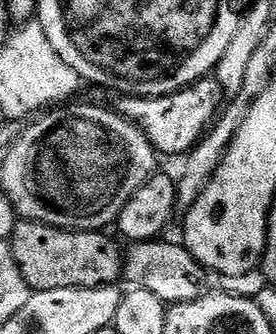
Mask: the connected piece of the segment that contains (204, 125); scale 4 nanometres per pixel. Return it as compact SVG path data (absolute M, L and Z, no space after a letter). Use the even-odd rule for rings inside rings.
M205 77L199 79L191 87L162 97L120 95L117 103L114 103L114 110L126 121L138 125L138 129L146 133L146 137L161 156L180 155L184 157L212 127L214 120L222 111L225 99L224 90L218 80L214 77Z

